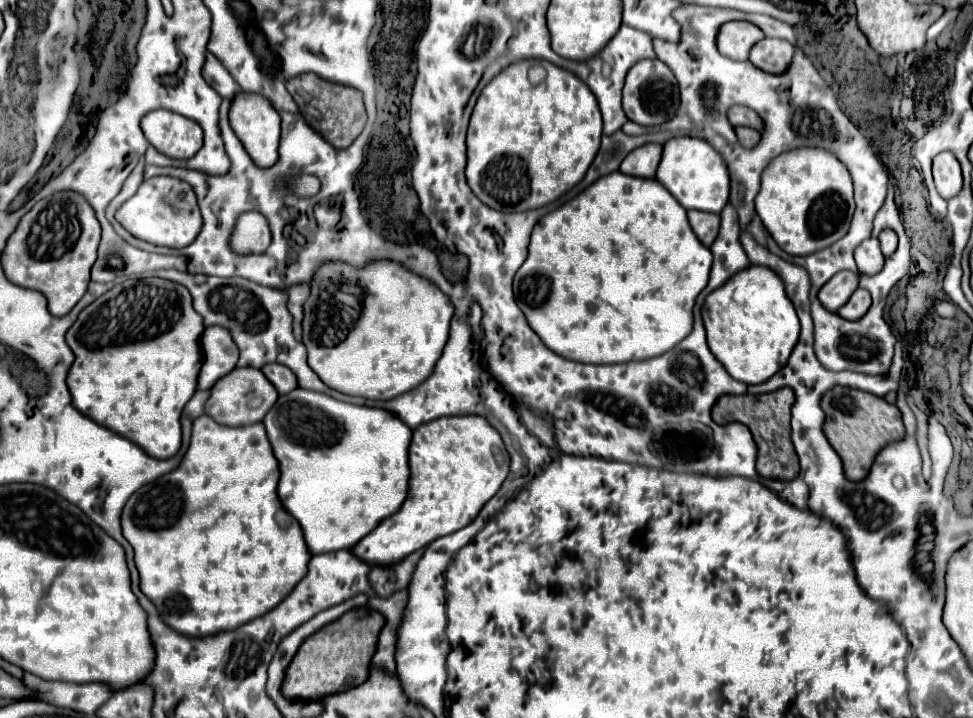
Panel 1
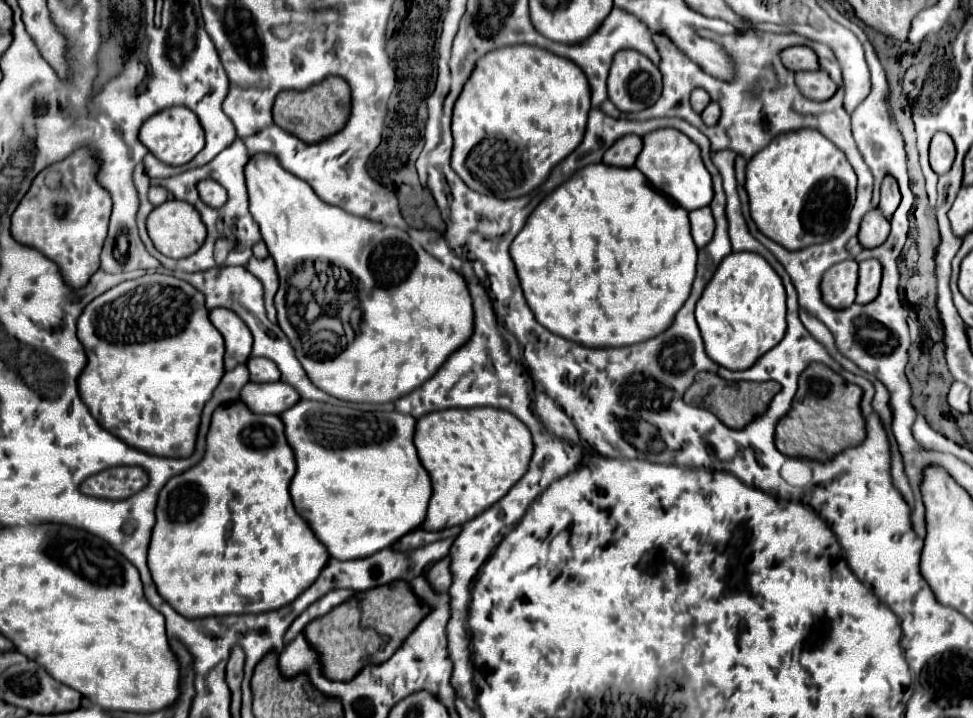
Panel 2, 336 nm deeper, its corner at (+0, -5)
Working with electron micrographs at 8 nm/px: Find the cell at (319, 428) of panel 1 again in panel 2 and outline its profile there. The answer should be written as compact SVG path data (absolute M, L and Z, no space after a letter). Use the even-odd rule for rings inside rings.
M306 399L298 401L298 405L280 417L286 425L286 439L296 455L296 475L290 483L294 509L310 523L314 533L318 533L330 557L340 561L370 557L422 525L432 495L432 483L412 443L416 427L414 417L398 411L370 413Z

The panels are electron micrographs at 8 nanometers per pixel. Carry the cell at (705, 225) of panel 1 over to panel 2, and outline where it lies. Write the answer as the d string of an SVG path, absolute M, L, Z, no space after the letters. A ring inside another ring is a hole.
M700 207L690 213L690 231L698 249L702 249L702 245L706 245L712 239L714 217L710 213L710 207Z

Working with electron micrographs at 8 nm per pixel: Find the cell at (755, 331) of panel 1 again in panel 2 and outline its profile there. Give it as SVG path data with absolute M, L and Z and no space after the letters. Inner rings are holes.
M736 251L726 255L696 303L696 323L712 361L732 371L748 369L758 357L778 345L786 333L782 279L758 253Z

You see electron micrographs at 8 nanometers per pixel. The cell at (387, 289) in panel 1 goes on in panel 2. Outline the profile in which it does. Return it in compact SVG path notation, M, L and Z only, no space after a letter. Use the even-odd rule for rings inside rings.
M258 155L248 161L246 185L250 213L260 225L262 239L280 277L280 289L274 297L278 325L290 339L296 359L304 367L308 379L318 389L352 403L396 401L426 383L442 363L470 339L474 331L474 311L464 277L426 253L404 229L350 215L340 207L320 201L306 181L282 169L278 159L270 155ZM318 259L346 269L358 281L358 309L292 309L292 299L298 295L298 291L292 291L296 267L304 265L304 261Z

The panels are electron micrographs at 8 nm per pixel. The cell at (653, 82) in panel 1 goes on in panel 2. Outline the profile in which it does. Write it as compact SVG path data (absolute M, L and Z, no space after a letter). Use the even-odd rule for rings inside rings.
M622 49L614 55L608 75L608 97L620 111L642 111L654 105L660 93L662 93L662 73L650 59L646 59L642 53L634 49Z

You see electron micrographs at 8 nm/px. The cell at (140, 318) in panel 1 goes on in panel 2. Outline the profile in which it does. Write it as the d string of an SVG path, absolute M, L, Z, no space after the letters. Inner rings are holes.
M152 273L152 275L144 275L132 281L124 281L116 287L112 287L110 291L102 293L100 297L96 297L92 303L86 305L84 313L78 319L78 339L80 343L86 347L88 353L88 365L82 371L80 379L78 379L78 389L80 389L80 397L82 401L88 405L92 417L112 435L120 437L124 443L128 443L134 449L140 449L148 455L160 455L160 457L190 457L194 453L196 447L196 435L198 435L198 427L200 427L200 415L202 409L206 405L206 401L212 397L214 389L218 387L222 375L224 375L224 339L218 333L218 329L210 323L208 317L208 309L204 305L204 295L198 293L198 289L194 289L190 283L172 277L172 275L160 275L160 273Z

